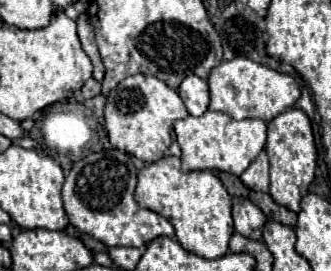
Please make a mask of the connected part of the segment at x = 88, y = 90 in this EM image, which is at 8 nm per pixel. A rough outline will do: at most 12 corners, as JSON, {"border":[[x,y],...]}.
{"border":[[91,77],[81,92],[85,99],[101,93],[101,82]]}

